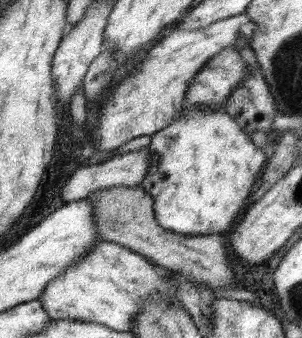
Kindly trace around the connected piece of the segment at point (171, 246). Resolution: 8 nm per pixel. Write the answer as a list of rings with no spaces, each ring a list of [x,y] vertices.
[[[116,186],[90,192],[86,196],[95,207],[96,224],[99,224],[101,238],[105,241],[125,246],[135,253],[148,258],[154,265],[179,272],[195,286],[205,286],[213,292],[226,286],[237,287],[233,271],[233,255],[226,236],[190,236],[178,234],[163,228],[156,220],[153,199],[141,186]]]

